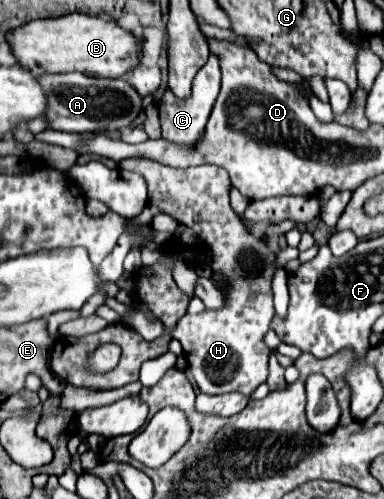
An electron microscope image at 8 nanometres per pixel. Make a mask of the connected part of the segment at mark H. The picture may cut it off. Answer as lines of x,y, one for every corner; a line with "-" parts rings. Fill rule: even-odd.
148,158
122,160
120,168
138,172
146,180
148,204
158,206
180,224
192,228
204,240
204,244
208,244
206,256
212,270
218,274
218,280
224,278
228,282
226,308
184,316
174,332
166,331
160,319
151,321
136,306
130,307
126,322
145,340
152,341
166,333
180,340
184,358
200,392
240,392
250,396
268,378
270,350
262,338
270,330
270,320
274,316
272,276
276,272
276,252
264,240
254,238
232,210
228,198
230,178
224,168
214,164
172,168

